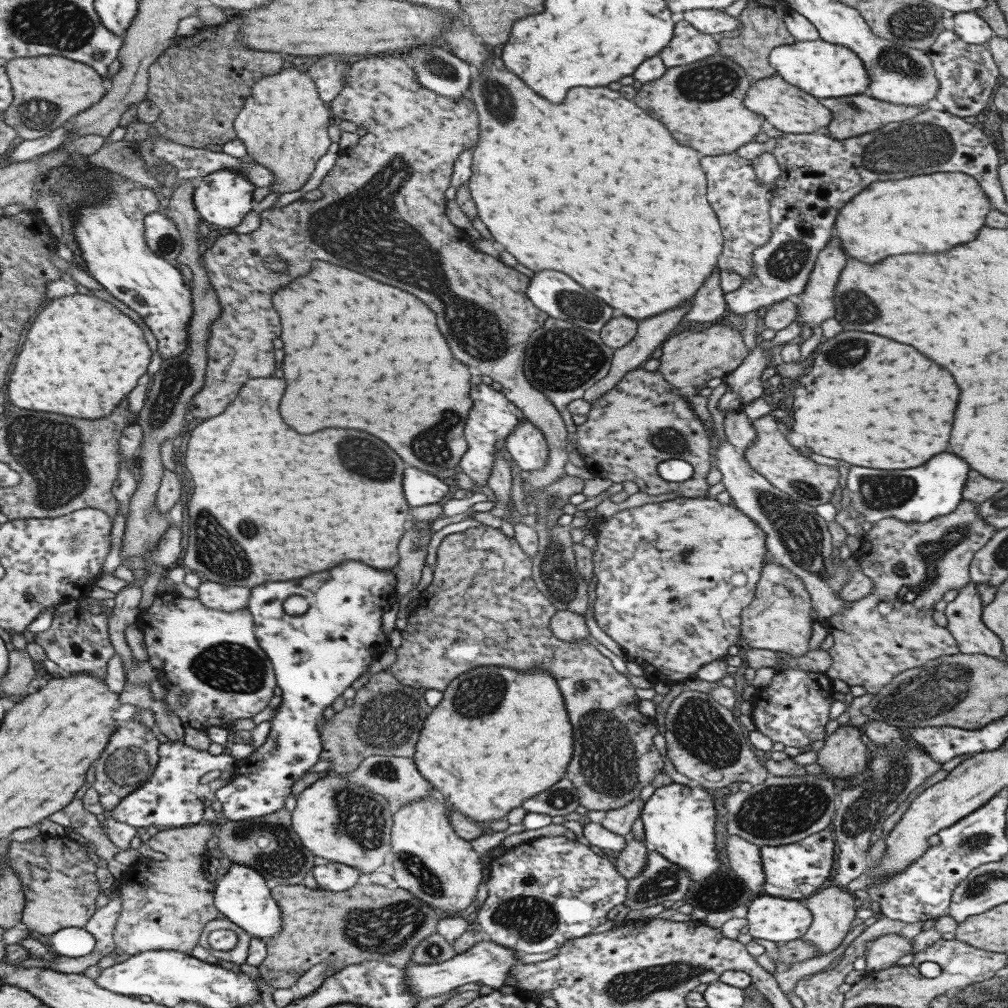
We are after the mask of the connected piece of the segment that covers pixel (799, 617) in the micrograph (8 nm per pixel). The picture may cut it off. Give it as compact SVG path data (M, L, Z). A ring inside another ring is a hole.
M777 563L763 564L754 597L740 612L740 636L748 648L785 652L792 657L801 656L810 650L808 640L813 623L810 594L802 580Z

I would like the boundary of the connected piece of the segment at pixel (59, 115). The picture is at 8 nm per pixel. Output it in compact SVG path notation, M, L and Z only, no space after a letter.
M32 56L8 60L5 72L12 90L12 101L4 110L4 123L13 128L22 140L35 140L45 136L54 128L65 124L78 112L87 110L95 104L107 89L102 78L90 66L63 58L62 56Z

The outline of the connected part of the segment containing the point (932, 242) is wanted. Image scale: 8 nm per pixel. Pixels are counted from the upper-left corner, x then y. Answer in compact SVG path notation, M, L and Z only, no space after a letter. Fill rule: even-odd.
M932 172L899 180L869 183L838 210L833 233L839 237L847 256L857 258L865 264L875 264L881 258L893 254L943 252L945 248L969 242L984 225L990 209L988 198L972 176L963 172Z

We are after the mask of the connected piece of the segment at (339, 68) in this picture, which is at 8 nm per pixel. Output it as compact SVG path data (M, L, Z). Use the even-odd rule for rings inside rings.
M323 56L319 62L309 66L307 74L313 78L315 89L325 104L329 104L343 88L345 70L347 70L347 64L337 60L335 56Z

